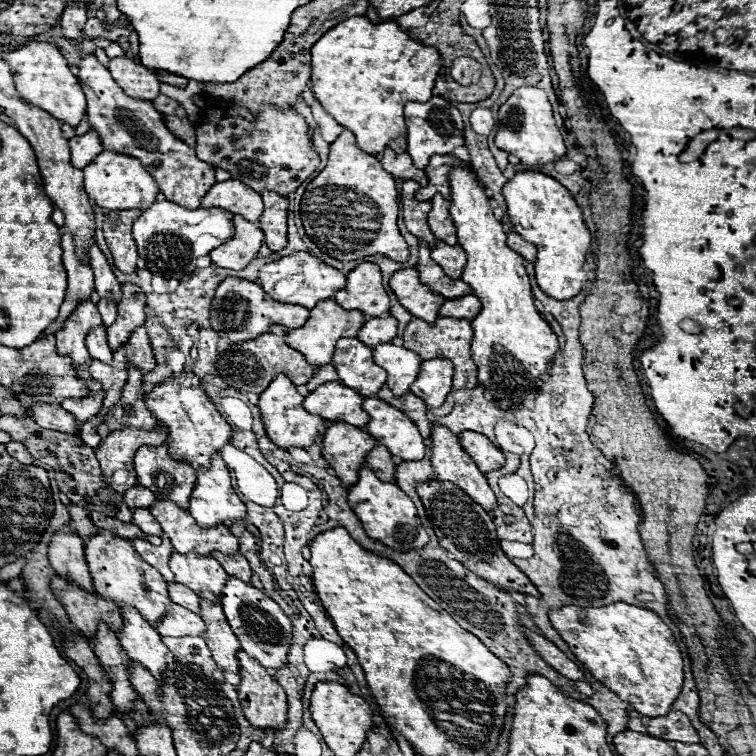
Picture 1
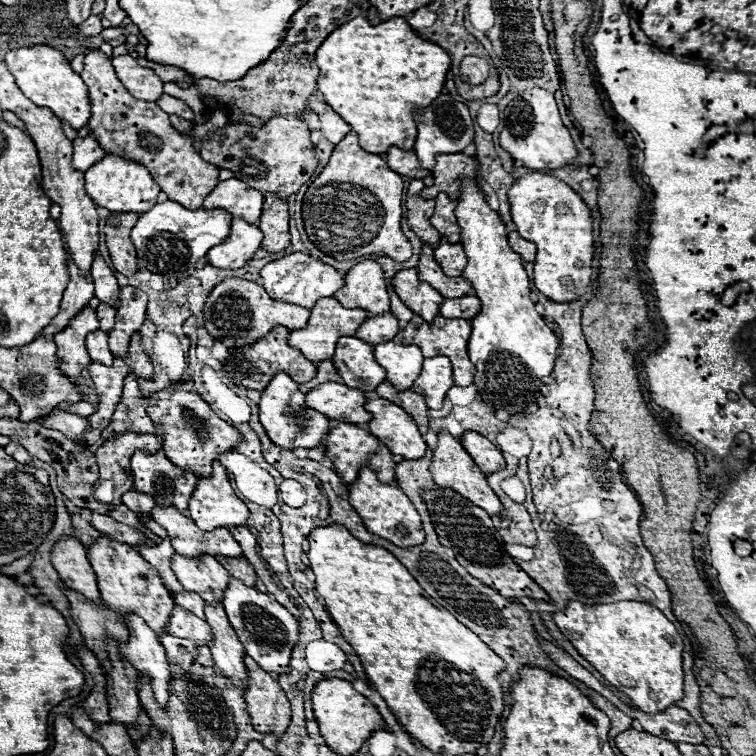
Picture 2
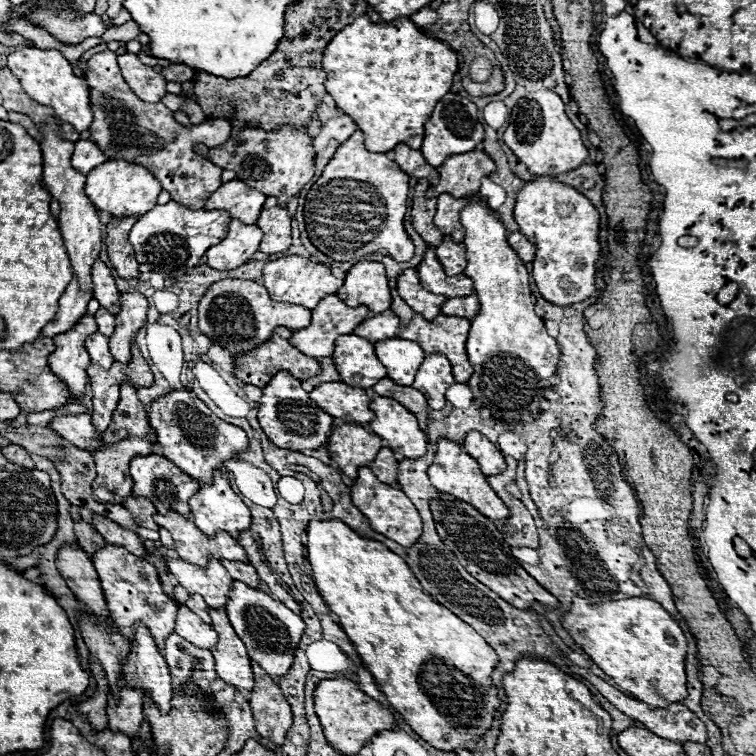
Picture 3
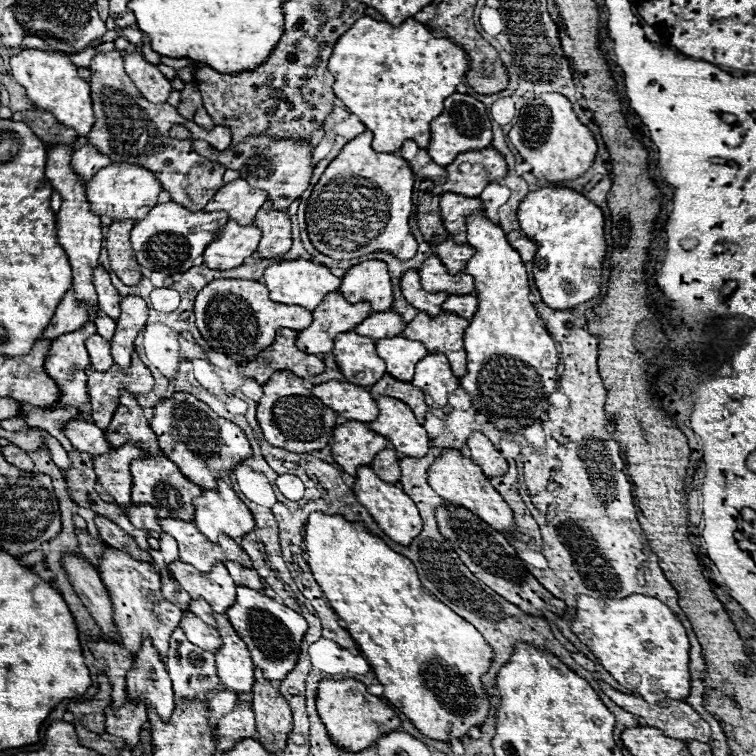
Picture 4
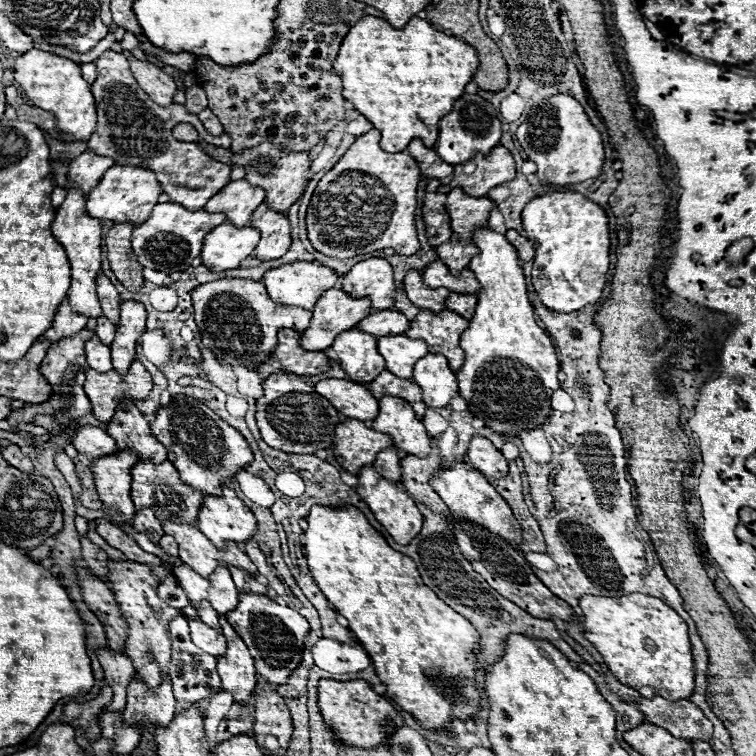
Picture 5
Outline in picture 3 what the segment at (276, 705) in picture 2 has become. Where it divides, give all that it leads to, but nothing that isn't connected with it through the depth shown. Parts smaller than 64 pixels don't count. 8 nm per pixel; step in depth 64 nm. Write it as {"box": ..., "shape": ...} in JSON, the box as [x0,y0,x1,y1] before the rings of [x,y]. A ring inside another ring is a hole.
{"box":[250,662,292,744],"shape":[[[252,662],[254,688],[250,692],[250,708],[256,720],[256,730],[262,738],[274,740],[274,744],[284,742],[284,734],[292,724],[292,710],[288,700],[276,682],[264,674],[264,670]]]}

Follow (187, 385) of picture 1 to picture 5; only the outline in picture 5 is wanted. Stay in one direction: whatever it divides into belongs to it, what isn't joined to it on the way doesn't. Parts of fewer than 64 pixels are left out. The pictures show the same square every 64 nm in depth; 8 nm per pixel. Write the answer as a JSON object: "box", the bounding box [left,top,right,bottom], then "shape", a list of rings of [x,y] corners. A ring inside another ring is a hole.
{"box":[152,394,254,494],"shape":[[[184,394],[174,396],[168,406],[158,408],[152,434],[166,446],[168,460],[178,468],[180,478],[204,494],[220,494],[224,480],[232,478],[254,458],[248,442],[236,428],[214,414],[204,402],[192,400]]]}

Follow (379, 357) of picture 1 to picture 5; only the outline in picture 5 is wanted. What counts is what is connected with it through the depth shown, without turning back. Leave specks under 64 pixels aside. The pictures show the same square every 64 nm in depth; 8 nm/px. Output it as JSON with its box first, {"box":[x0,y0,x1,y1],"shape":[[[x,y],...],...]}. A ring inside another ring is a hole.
{"box":[378,336,428,378],"shape":[[[382,336],[378,340],[378,352],[386,360],[386,370],[398,378],[412,378],[414,362],[428,354],[424,340],[412,340],[408,336]]]}

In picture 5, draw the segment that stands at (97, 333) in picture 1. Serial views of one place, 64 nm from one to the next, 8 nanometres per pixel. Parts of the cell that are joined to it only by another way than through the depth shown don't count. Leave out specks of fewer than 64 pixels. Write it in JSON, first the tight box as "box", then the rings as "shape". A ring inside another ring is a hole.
{"box":[86,336,112,372],"shape":[[[98,336],[86,342],[86,360],[88,366],[96,372],[108,372],[112,370],[112,360],[110,360],[110,346],[102,344]]]}

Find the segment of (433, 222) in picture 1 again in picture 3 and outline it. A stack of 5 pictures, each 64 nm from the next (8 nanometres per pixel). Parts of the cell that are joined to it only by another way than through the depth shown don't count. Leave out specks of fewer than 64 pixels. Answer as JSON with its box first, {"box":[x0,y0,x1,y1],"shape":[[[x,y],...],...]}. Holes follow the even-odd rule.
{"box":[434,194,466,244],"shape":[[[450,194],[438,196],[438,210],[434,224],[442,230],[444,236],[450,236],[452,242],[460,244],[464,240],[464,228],[460,224],[460,210],[466,206],[466,198],[452,198]]]}

